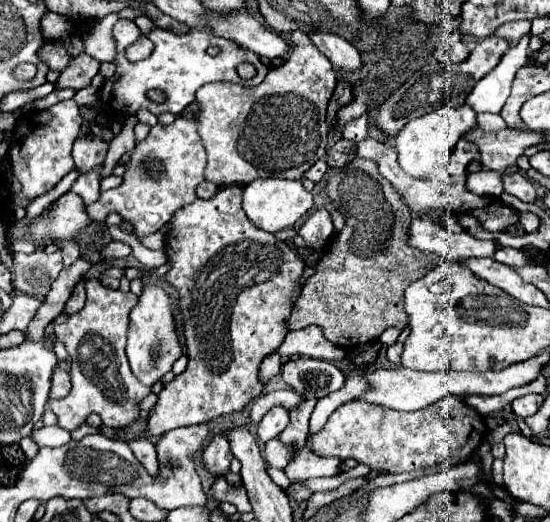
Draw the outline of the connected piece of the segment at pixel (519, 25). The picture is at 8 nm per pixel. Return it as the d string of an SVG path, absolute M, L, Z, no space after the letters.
M518 20L518 22L508 22L508 24L502 24L498 30L496 30L496 36L504 38L510 48L516 46L516 42L530 32L530 22L528 20Z

